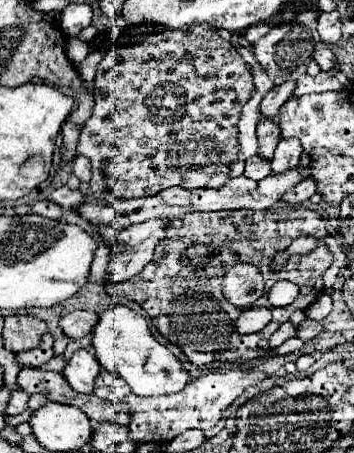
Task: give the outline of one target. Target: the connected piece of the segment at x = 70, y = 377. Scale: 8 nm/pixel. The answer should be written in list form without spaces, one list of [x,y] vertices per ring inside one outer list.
[[[78,350],[70,358],[70,362],[66,364],[62,374],[76,392],[92,394],[94,392],[94,380],[100,374],[100,362],[94,358],[92,352]]]

